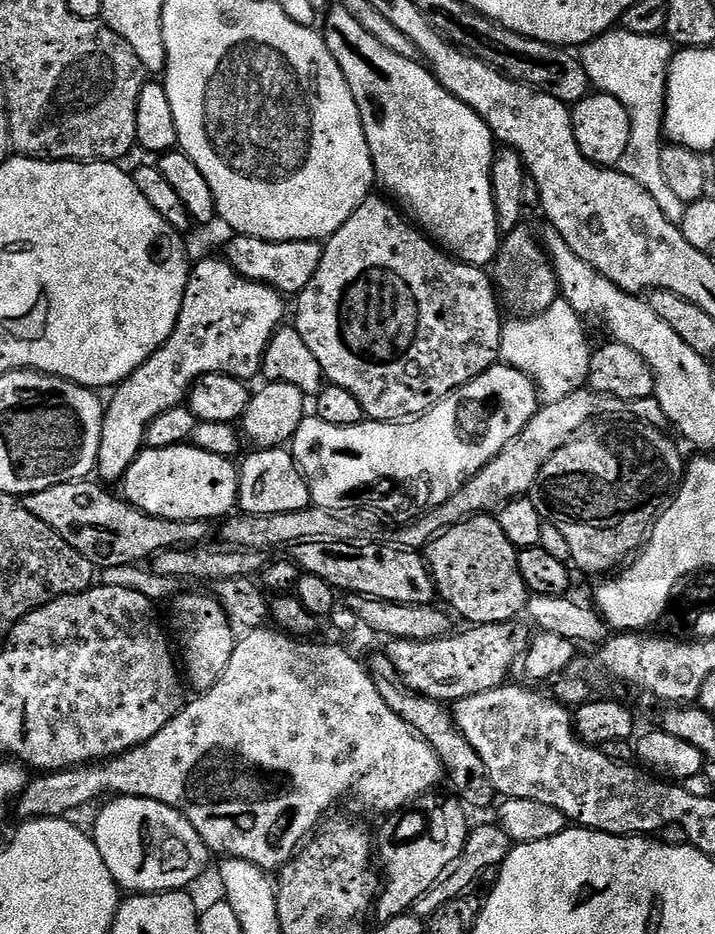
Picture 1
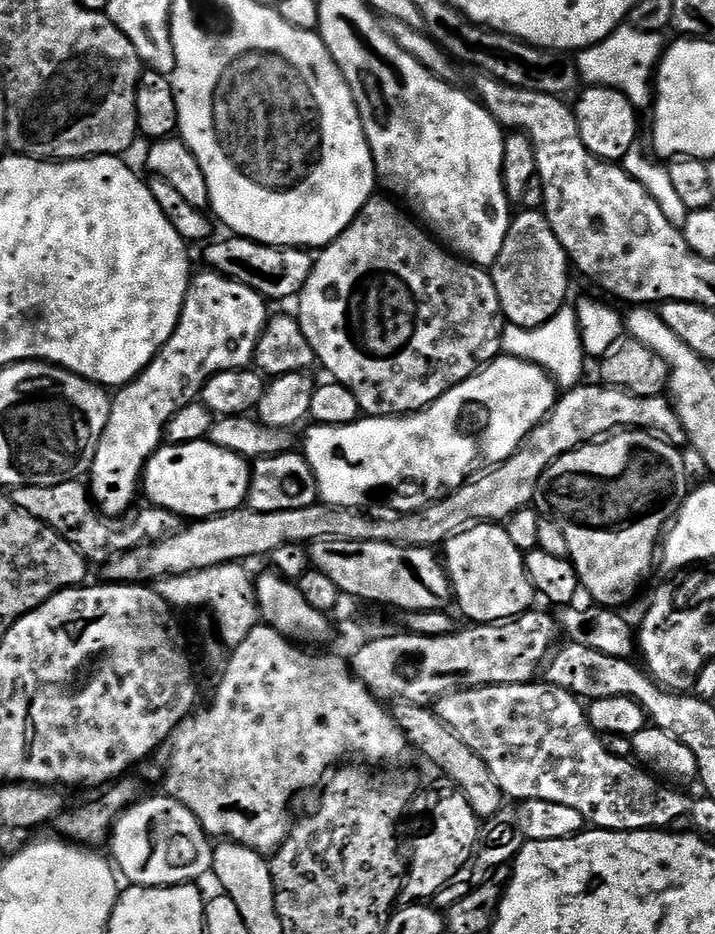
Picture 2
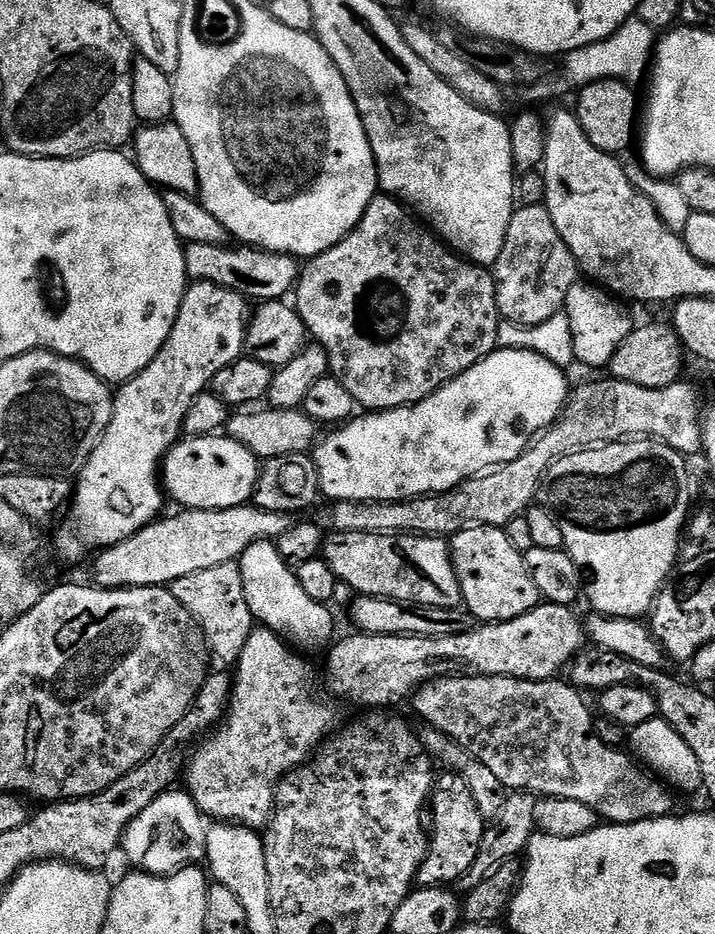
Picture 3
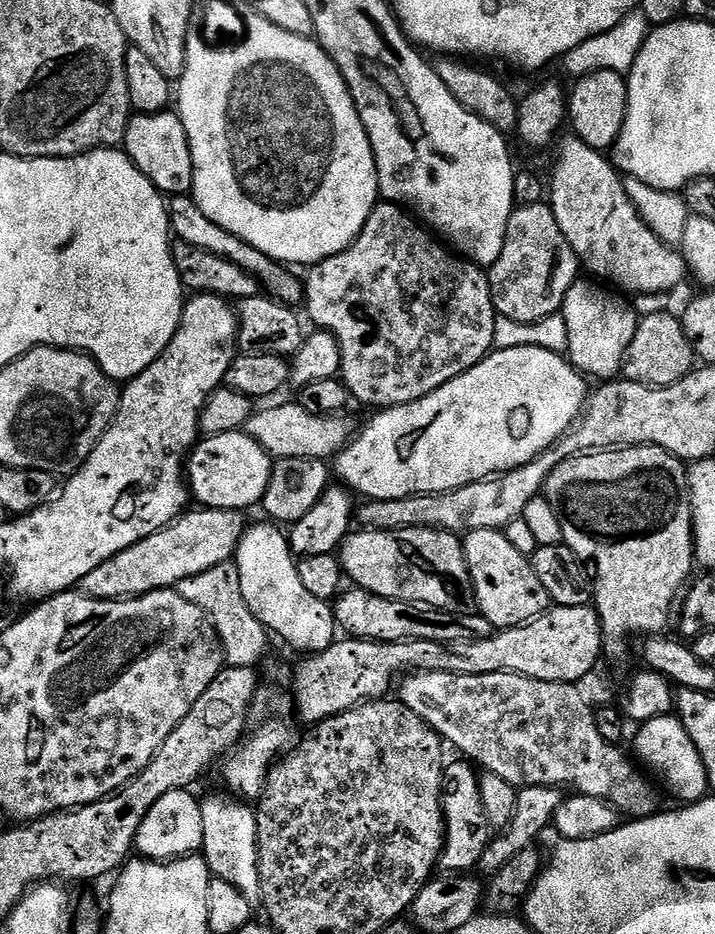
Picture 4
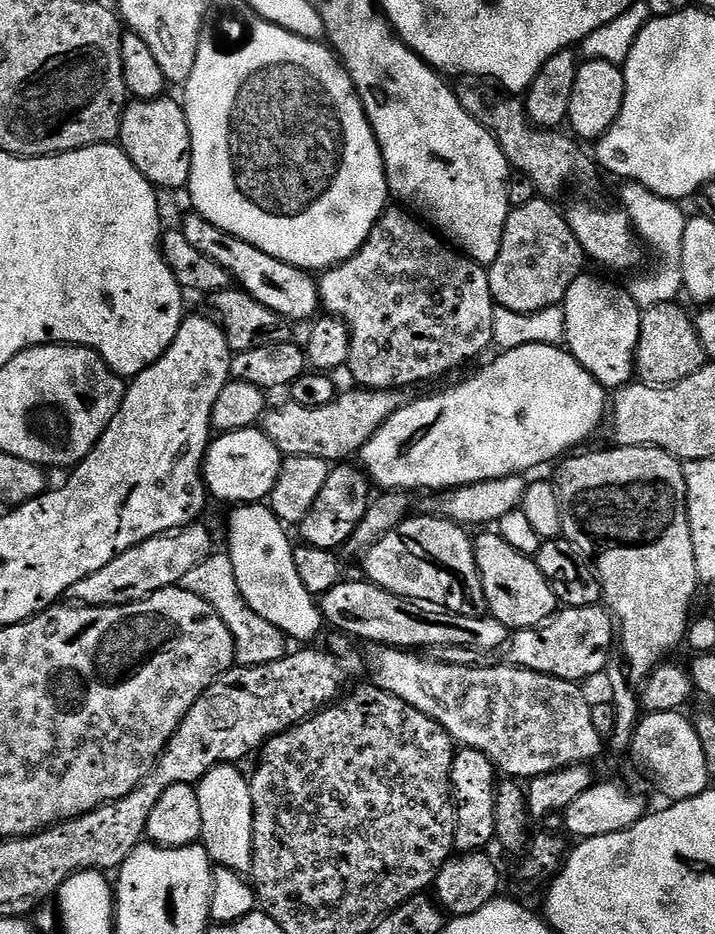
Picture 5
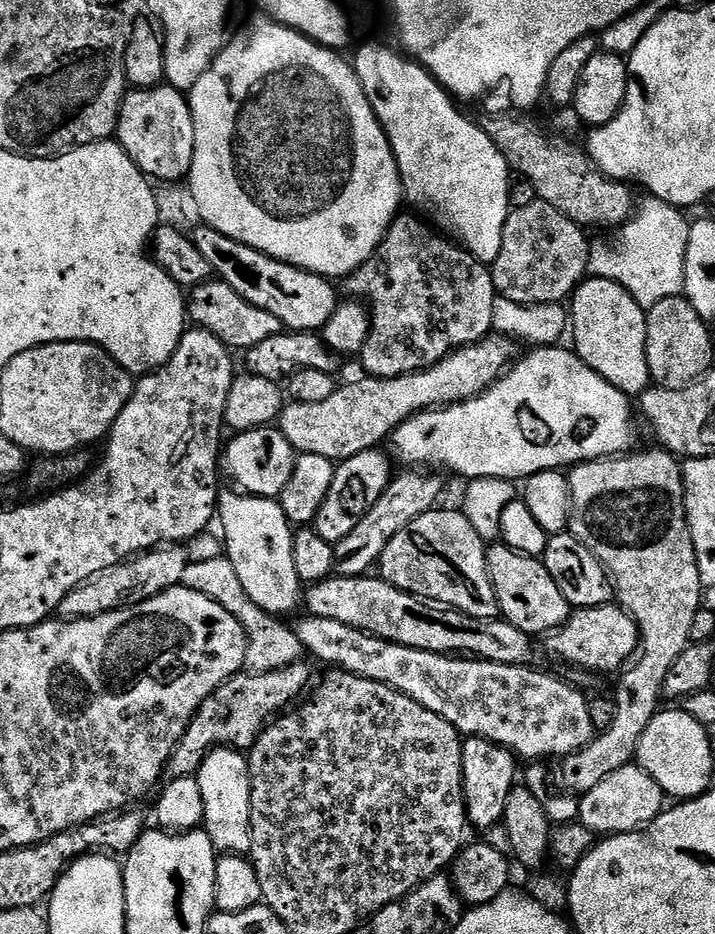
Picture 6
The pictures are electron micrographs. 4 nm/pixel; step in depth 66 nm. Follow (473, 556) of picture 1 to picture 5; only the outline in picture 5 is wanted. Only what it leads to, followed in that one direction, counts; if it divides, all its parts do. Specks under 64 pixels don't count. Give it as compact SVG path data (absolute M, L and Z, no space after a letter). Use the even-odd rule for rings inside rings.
M495 531L481 532L484 533L475 537L472 549L489 615L513 631L544 624L560 606L554 590L550 590L550 582L546 582L546 574L542 574L533 557L514 550L514 546L510 546L510 542L503 540Z

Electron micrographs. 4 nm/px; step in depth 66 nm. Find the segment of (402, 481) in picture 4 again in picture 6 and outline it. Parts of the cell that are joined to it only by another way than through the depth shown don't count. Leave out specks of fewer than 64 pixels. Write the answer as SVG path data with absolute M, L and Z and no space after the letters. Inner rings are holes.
M536 346L529 352L532 352L529 356L521 355L501 375L500 379L491 388L487 388L481 396L464 400L461 404L450 404L447 408L437 408L427 412L420 412L417 416L412 416L406 422L402 422L396 427L396 431L390 437L390 445L392 444L392 448L390 447L391 455L397 461L400 459L404 463L404 466L423 466L428 470L445 468L446 471L457 472L458 475L464 476L463 478L467 478L468 480L511 480L513 482L523 482L528 477L539 472L564 470L569 466L583 464L586 460L598 460L610 456L628 454L637 447L636 424L632 421L634 404L625 392L618 390L614 386L610 386L610 382L606 382L606 378L602 378L590 366L586 366L586 362L582 362L575 351L568 349L567 352L564 346Z

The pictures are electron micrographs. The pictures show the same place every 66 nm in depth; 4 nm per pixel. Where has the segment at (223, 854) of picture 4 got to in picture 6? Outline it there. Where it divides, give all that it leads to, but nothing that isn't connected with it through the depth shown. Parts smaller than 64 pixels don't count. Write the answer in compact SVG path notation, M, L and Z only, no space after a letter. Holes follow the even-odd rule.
M213 748L195 775L202 790L204 807L203 831L220 854L244 854L252 846L252 779L248 773L248 758L235 748Z

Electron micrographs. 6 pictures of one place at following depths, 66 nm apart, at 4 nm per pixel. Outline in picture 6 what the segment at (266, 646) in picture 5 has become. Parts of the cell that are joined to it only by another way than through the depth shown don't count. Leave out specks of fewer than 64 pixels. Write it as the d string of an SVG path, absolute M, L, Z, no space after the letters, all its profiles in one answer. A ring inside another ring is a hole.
M226 556L206 562L189 561L180 579L181 587L198 590L206 594L212 601L218 602L223 609L234 614L242 623L247 634L247 662L245 669L251 672L269 672L284 668L286 665L299 663L305 655L305 650L292 628L279 617L266 613L246 594L239 581L238 572Z

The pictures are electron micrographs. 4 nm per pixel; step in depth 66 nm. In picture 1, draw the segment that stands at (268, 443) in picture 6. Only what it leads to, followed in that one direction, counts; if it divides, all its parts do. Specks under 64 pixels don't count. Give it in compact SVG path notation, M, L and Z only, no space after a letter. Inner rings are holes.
M185 442L141 450L126 470L122 496L129 504L158 518L215 522L227 517L237 507L239 485L240 473L229 457L210 454Z

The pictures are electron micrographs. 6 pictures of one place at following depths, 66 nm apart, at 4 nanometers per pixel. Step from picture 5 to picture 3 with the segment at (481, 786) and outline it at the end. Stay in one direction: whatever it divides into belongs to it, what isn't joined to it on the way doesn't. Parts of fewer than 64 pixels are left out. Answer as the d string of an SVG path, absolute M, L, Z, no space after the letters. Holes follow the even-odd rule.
M444 770L434 780L430 797L430 839L428 853L423 866L416 875L416 884L421 888L438 888L455 885L474 866L474 858L478 858L478 850L484 844L486 821L478 810L478 802L474 802L474 794L470 794L470 786L466 786L457 772Z

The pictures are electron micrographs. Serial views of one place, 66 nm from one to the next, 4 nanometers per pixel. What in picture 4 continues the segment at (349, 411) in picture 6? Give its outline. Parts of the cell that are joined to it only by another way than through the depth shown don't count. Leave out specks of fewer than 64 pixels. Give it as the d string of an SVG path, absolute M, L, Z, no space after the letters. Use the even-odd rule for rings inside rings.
M298 402L292 404L276 404L273 408L253 411L252 417L243 426L258 446L268 451L269 456L276 460L286 458L310 458L311 460L327 461L335 457L353 439L352 420L348 414L338 416L323 416L310 414Z

